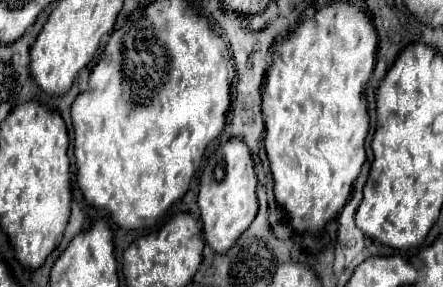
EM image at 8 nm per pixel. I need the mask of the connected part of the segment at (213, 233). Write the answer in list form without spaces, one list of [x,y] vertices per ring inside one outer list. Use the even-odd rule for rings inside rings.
[[[232,137],[226,143],[220,143],[216,151],[208,155],[206,167],[200,175],[198,207],[200,207],[200,217],[202,217],[204,239],[216,253],[226,253],[234,245],[234,241],[254,221],[256,211],[258,211],[256,185],[258,185],[258,179],[256,179],[254,161],[250,157],[248,145],[240,137]],[[216,167],[224,169],[224,177],[220,181],[214,177]]]

